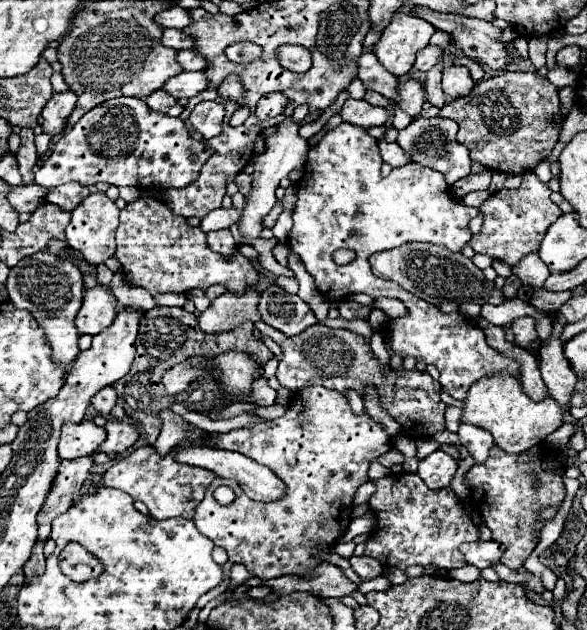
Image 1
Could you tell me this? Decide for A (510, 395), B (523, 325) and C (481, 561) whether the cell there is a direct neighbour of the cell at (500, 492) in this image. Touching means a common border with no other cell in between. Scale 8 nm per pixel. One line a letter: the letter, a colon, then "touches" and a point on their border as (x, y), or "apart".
A: touches (505, 451)
B: apart
C: touches (502, 546)

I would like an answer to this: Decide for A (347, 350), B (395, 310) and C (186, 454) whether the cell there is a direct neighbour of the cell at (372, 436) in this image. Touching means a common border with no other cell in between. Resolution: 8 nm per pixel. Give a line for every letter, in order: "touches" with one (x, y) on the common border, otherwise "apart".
A: touches (321, 385)
B: apart
C: touches (259, 463)

